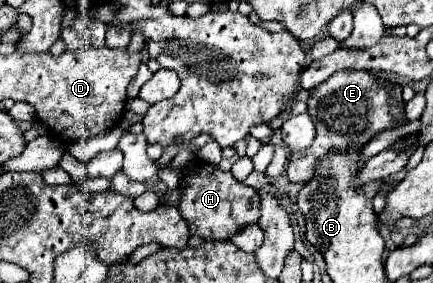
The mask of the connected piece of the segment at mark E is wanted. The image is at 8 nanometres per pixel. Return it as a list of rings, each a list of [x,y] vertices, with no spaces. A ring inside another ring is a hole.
[[[341,71],[323,81],[321,85],[309,91],[309,109],[317,137],[313,145],[305,153],[293,153],[287,163],[287,177],[291,183],[307,183],[315,175],[315,163],[325,159],[331,151],[335,153],[351,153],[363,149],[375,135],[383,131],[395,131],[405,127],[409,121],[405,119],[405,101],[401,97],[401,85],[389,83],[383,85],[371,71]],[[399,107],[401,115],[395,119],[391,109]]]

